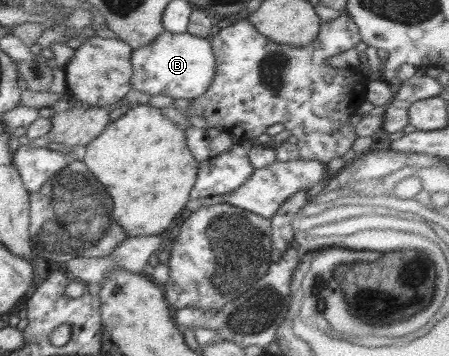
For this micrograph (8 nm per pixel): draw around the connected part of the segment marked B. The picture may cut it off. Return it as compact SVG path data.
M164 32L148 45L138 46L131 52L134 75L130 85L148 95L167 95L175 99L201 96L215 76L216 60L209 39L190 33Z

